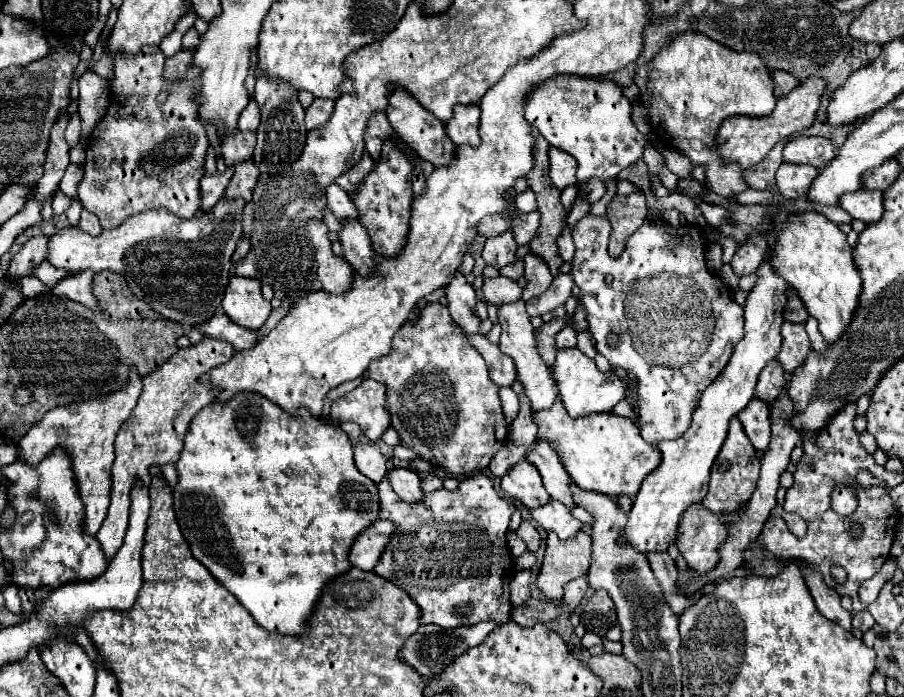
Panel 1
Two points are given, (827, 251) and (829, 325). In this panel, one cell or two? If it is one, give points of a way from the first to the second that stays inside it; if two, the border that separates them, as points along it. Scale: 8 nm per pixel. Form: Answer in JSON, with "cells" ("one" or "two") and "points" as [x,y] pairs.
{"cells":"one","points":[[831,324]]}

